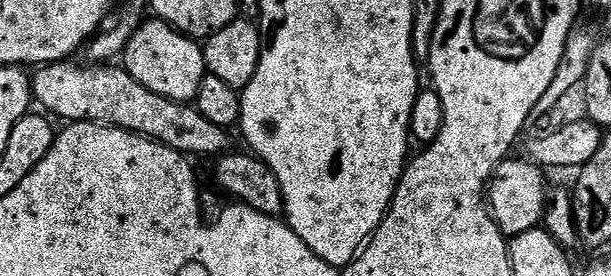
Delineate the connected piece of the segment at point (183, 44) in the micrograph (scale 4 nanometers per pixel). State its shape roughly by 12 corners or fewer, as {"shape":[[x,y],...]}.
{"shape":[[145,19],[122,64],[146,90],[195,101],[203,47]]}

